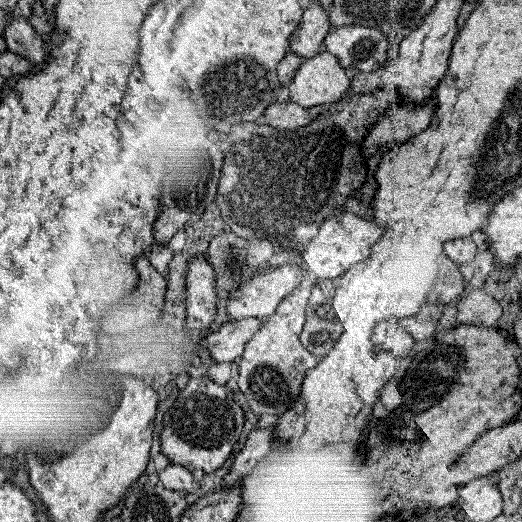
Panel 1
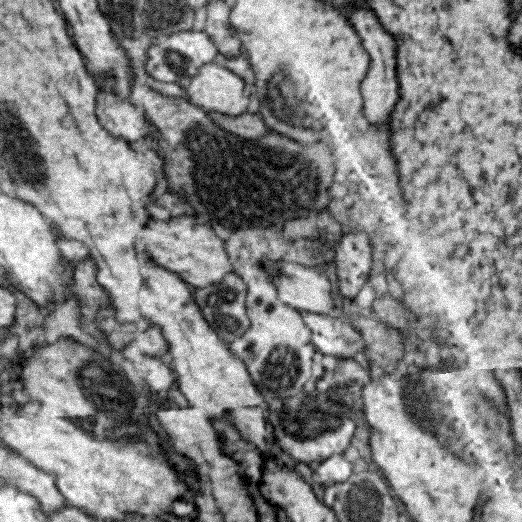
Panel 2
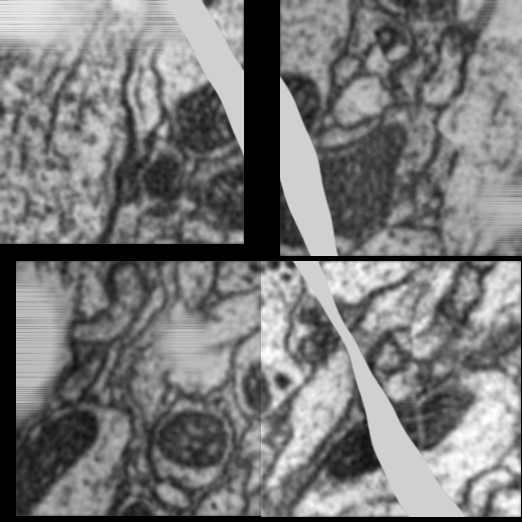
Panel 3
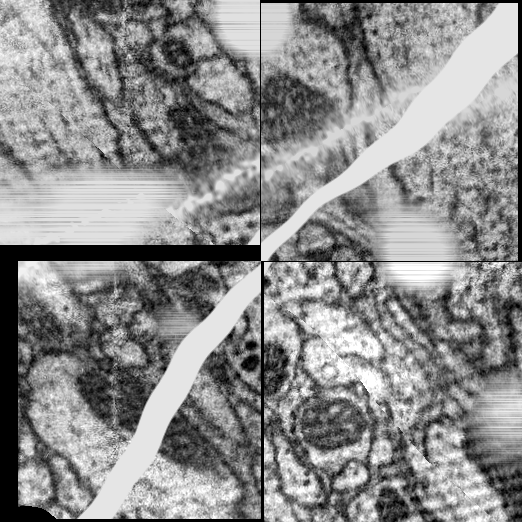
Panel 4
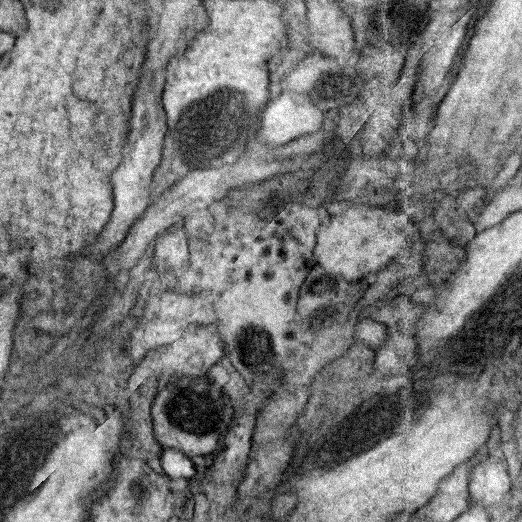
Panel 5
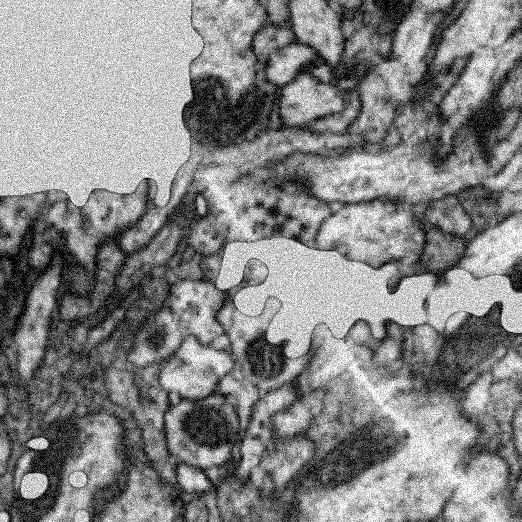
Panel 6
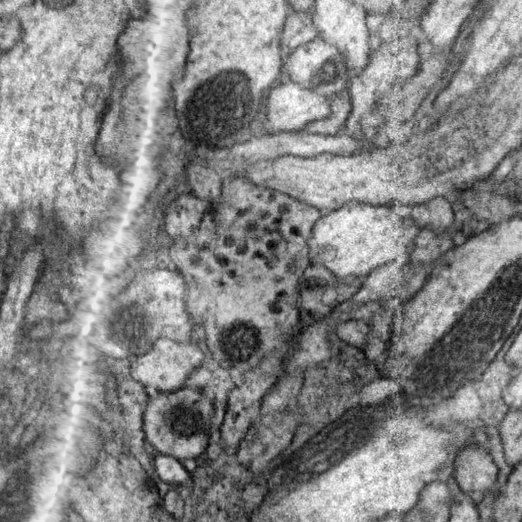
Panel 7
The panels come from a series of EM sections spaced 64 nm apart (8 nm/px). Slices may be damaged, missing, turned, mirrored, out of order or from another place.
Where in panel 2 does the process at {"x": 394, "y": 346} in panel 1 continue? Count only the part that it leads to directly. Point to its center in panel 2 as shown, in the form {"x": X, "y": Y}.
{"x": 149, "y": 344}

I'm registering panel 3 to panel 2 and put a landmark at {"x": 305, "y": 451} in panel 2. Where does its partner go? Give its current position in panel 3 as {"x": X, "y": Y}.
{"x": 197, "y": 476}

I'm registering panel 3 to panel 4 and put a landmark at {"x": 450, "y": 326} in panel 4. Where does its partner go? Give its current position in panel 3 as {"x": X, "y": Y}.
{"x": 94, "y": 325}

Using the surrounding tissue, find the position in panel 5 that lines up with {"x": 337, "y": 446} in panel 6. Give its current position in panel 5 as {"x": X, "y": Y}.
{"x": 323, "y": 433}

